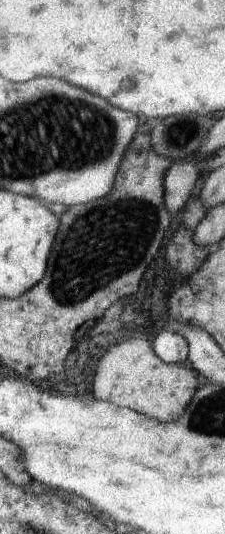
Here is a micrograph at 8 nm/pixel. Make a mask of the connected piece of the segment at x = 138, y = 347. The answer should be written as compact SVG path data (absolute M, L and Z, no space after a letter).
M150 338L130 339L113 344L98 359L93 381L93 395L99 401L113 403L159 421L173 421L185 413L198 390L198 374L189 365L169 365L159 359Z

